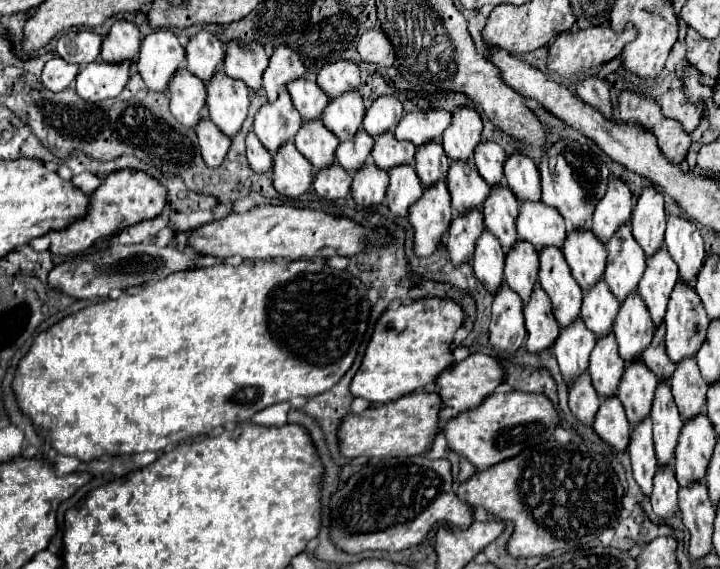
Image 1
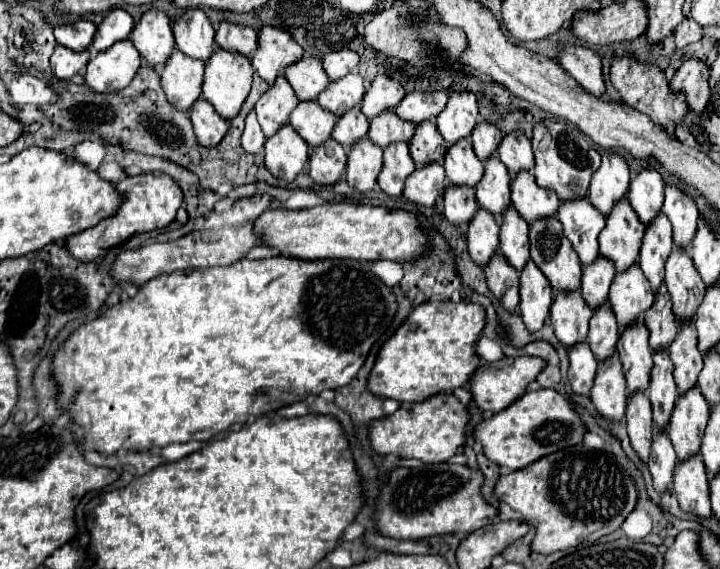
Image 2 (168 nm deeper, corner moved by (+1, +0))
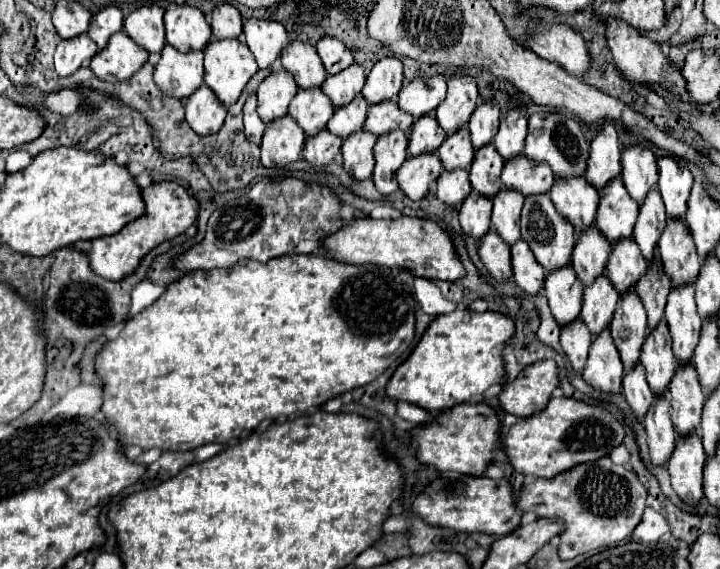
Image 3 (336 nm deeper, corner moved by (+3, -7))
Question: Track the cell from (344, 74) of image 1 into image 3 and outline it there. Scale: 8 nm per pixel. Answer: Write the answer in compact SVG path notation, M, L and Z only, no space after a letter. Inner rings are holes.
M322 37L316 43L316 49L318 49L318 55L330 75L334 75L354 63L350 49L342 41L336 41L336 37Z

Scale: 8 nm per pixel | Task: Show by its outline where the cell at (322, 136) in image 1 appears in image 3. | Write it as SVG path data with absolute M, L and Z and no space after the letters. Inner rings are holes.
M320 87L298 89L296 97L290 101L288 107L288 115L292 115L298 121L298 125L308 137L322 131L332 113L334 105L332 101L328 101L328 95L324 95Z

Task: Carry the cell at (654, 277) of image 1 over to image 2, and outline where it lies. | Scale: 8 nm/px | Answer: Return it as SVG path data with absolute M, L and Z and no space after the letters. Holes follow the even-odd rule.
M660 214L646 228L646 234L644 234L644 240L642 240L638 266L644 272L646 280L650 282L650 288L652 288L654 294L658 292L658 288L664 282L666 258L674 250L674 242L672 242L670 230L672 230L672 226L670 226L666 214Z

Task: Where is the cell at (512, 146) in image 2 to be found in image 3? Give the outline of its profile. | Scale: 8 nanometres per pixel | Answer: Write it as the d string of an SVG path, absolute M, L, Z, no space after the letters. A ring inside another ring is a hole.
M510 109L504 115L504 119L500 123L500 129L494 137L494 145L496 145L498 153L504 159L512 159L512 157L520 155L524 151L526 131L528 131L526 111L524 109Z

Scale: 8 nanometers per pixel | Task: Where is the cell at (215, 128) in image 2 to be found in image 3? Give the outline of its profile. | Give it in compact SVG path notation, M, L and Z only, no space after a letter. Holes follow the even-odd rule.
M200 85L200 89L186 99L186 121L198 135L212 135L220 131L224 119L226 107L216 101L216 95L206 85Z

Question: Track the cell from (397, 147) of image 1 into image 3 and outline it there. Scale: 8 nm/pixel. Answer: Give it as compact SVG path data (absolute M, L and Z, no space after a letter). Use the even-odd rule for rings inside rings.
M382 101L380 105L370 105L368 107L368 117L364 123L364 129L382 135L394 129L402 129L408 131L410 125L414 123L414 119L404 113L394 101Z

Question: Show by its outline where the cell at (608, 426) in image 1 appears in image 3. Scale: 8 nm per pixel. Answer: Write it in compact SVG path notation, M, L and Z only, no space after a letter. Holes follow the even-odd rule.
M604 329L604 333L600 333L600 337L594 337L592 341L584 367L584 379L600 391L620 393L622 377L624 365L620 361L620 355L616 353L616 345L612 345L608 329Z

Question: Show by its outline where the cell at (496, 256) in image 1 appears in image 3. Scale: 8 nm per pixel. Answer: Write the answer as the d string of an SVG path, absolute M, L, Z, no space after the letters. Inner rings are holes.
M470 191L470 195L460 205L462 231L480 241L490 229L490 217L492 217L492 199L480 197L480 193Z

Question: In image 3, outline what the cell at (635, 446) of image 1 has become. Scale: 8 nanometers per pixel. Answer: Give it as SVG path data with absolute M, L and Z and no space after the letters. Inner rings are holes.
M636 365L636 369L632 369L632 373L626 373L624 381L622 381L622 387L624 387L624 397L626 397L628 405L632 407L634 415L638 419L642 419L644 413L648 411L652 399L654 399L652 389L646 383L644 367Z

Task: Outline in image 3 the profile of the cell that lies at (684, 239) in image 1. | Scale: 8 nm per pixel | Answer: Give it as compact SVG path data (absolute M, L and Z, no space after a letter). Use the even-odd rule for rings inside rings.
M674 155L658 157L658 173L658 187L662 191L666 213L670 217L684 217L688 209L686 201L690 197L690 187L694 181L692 173Z

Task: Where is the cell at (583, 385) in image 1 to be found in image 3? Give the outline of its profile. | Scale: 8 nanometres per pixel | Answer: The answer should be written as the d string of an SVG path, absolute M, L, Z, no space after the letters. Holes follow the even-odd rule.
M580 317L576 319L576 325L568 325L568 329L560 329L560 345L568 355L574 371L582 371L586 365L588 349L592 345L592 333L584 329Z

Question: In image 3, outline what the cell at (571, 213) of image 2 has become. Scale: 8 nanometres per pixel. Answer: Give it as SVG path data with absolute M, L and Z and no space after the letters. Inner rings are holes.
M568 177L568 181L554 181L550 197L556 209L570 219L576 231L590 227L596 219L598 191L586 177Z

